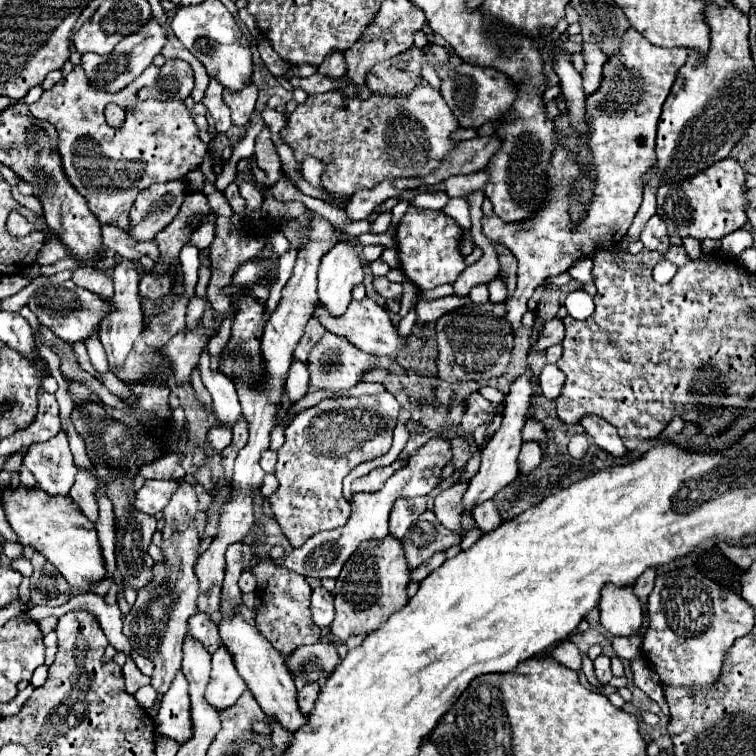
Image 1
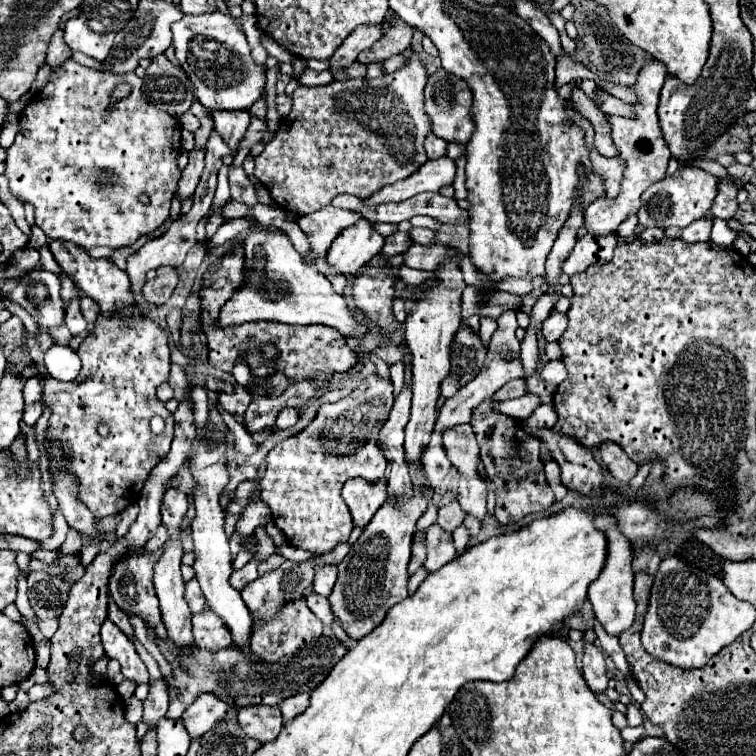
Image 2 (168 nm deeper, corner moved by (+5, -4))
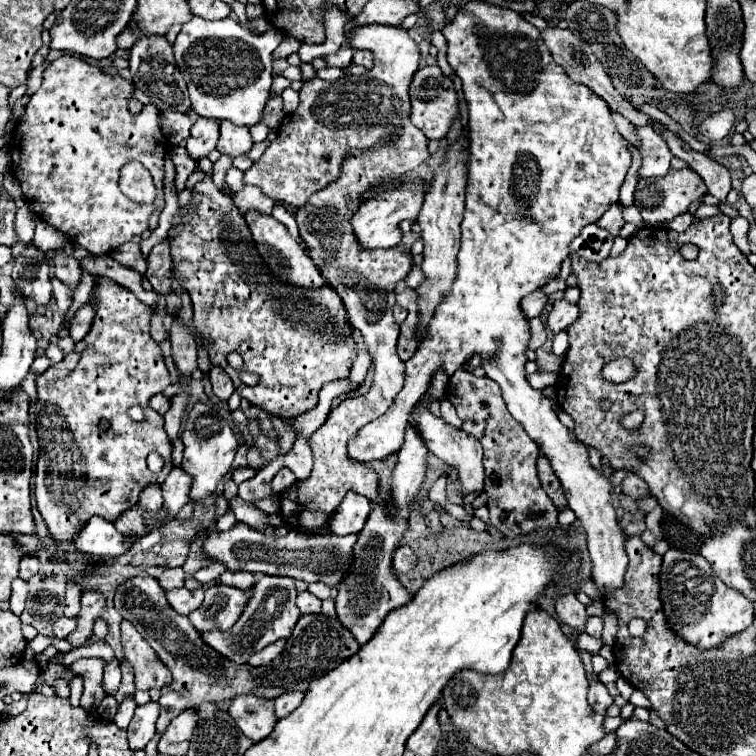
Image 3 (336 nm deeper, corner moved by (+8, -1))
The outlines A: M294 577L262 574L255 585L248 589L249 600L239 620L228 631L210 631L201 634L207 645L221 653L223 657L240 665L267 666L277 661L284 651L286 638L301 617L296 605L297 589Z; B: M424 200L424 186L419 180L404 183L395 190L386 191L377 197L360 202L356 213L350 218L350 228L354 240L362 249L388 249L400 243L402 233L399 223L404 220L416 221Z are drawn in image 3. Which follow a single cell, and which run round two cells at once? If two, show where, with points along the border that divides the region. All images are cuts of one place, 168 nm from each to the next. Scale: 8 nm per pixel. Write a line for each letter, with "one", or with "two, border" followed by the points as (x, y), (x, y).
A: two, border (285, 638), (278, 638), (257, 650), (248, 659), (248, 664)
B: one

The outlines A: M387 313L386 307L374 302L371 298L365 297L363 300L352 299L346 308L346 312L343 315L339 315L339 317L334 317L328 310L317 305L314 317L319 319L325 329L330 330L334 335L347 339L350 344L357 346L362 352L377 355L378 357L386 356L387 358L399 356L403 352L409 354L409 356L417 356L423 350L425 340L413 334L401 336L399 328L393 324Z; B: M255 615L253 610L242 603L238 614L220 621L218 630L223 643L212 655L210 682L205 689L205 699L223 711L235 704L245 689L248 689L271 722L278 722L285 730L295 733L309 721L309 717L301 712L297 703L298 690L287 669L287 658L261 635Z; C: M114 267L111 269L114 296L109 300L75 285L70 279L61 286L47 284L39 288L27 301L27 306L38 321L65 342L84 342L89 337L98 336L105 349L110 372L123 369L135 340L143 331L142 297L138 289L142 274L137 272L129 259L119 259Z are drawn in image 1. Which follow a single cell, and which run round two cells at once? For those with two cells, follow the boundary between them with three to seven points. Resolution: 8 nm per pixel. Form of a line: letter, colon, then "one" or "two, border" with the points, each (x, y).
A: one
B: two, border (223, 642), (234, 665), (246, 688)
C: two, border (111, 298), (113, 310), (101, 322), (98, 335)

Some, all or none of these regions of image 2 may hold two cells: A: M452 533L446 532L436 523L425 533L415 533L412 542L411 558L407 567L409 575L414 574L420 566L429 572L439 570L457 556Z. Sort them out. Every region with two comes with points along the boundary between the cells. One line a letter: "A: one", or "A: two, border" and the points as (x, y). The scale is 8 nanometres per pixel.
A: two, border (425, 533), (424, 545), (426, 556), (423, 564)

